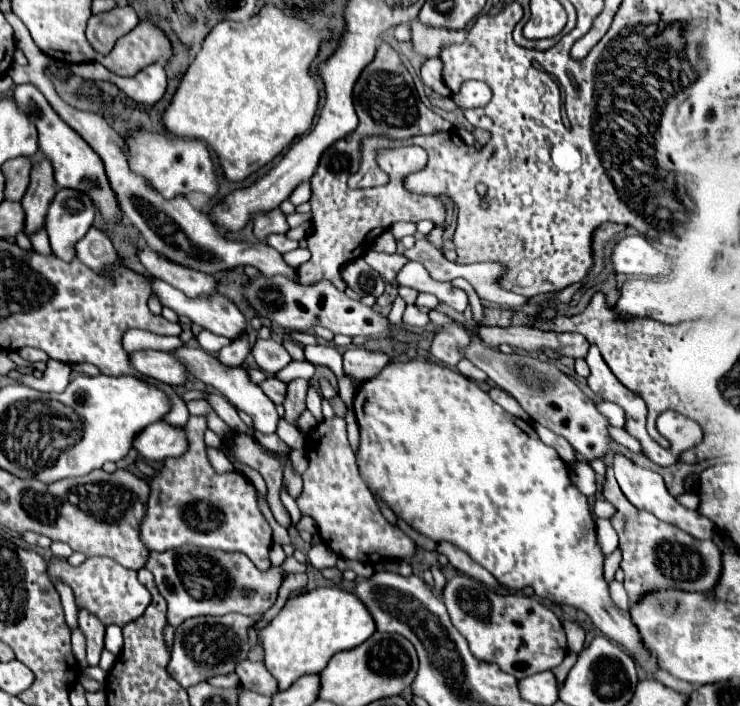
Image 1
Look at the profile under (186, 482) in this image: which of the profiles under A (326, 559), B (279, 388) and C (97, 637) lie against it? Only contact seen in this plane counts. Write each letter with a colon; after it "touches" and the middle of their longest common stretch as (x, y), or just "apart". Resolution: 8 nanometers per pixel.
A: apart
B: apart
C: apart

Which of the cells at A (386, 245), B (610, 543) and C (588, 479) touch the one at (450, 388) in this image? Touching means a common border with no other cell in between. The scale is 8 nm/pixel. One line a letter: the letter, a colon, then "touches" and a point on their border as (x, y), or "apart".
A: apart
B: touches (597, 538)
C: touches (575, 485)

